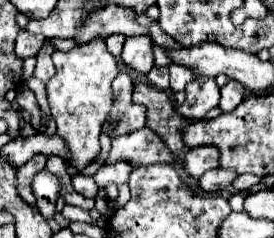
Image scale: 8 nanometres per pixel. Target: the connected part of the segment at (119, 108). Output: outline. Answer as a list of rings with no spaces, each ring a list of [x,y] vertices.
[[[121,71],[113,81],[113,109],[109,119],[103,125],[103,131],[109,137],[119,137],[121,133],[129,133],[133,129],[145,127],[145,107],[135,105],[131,101],[133,93],[133,81],[127,75],[127,71]]]

